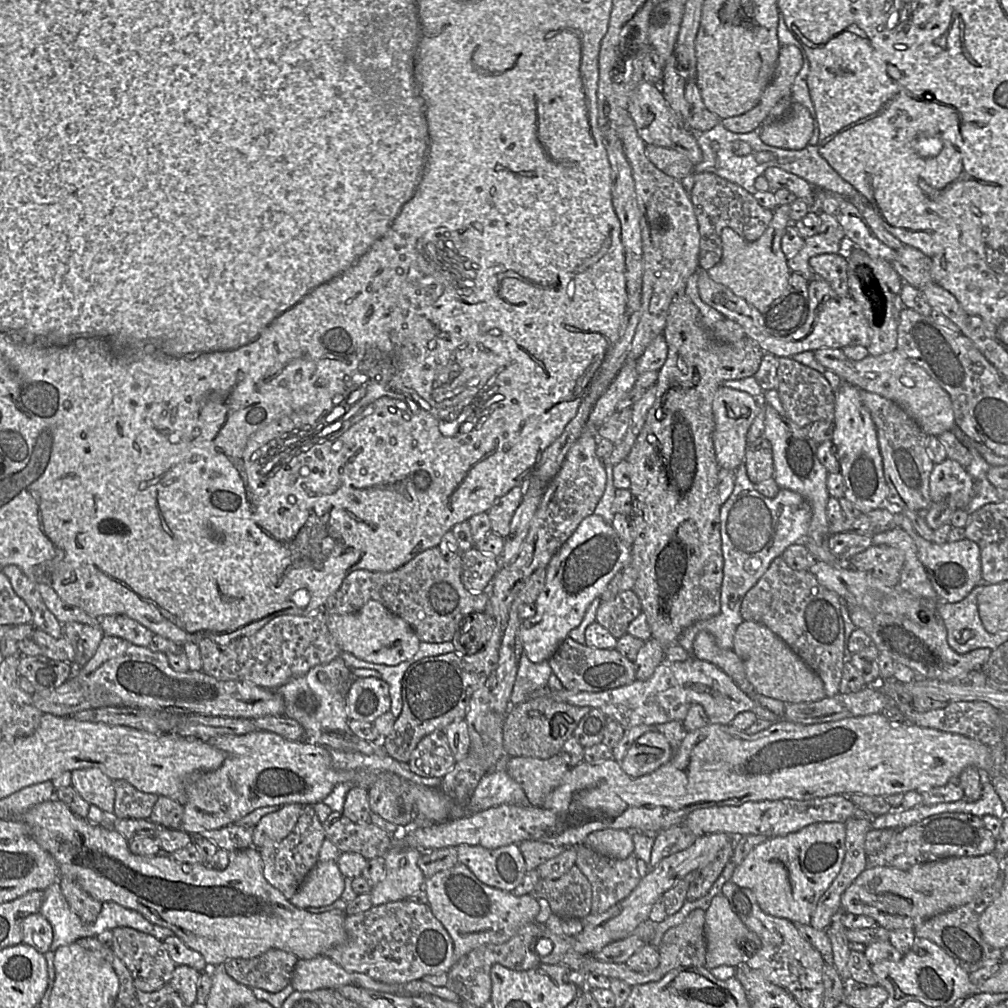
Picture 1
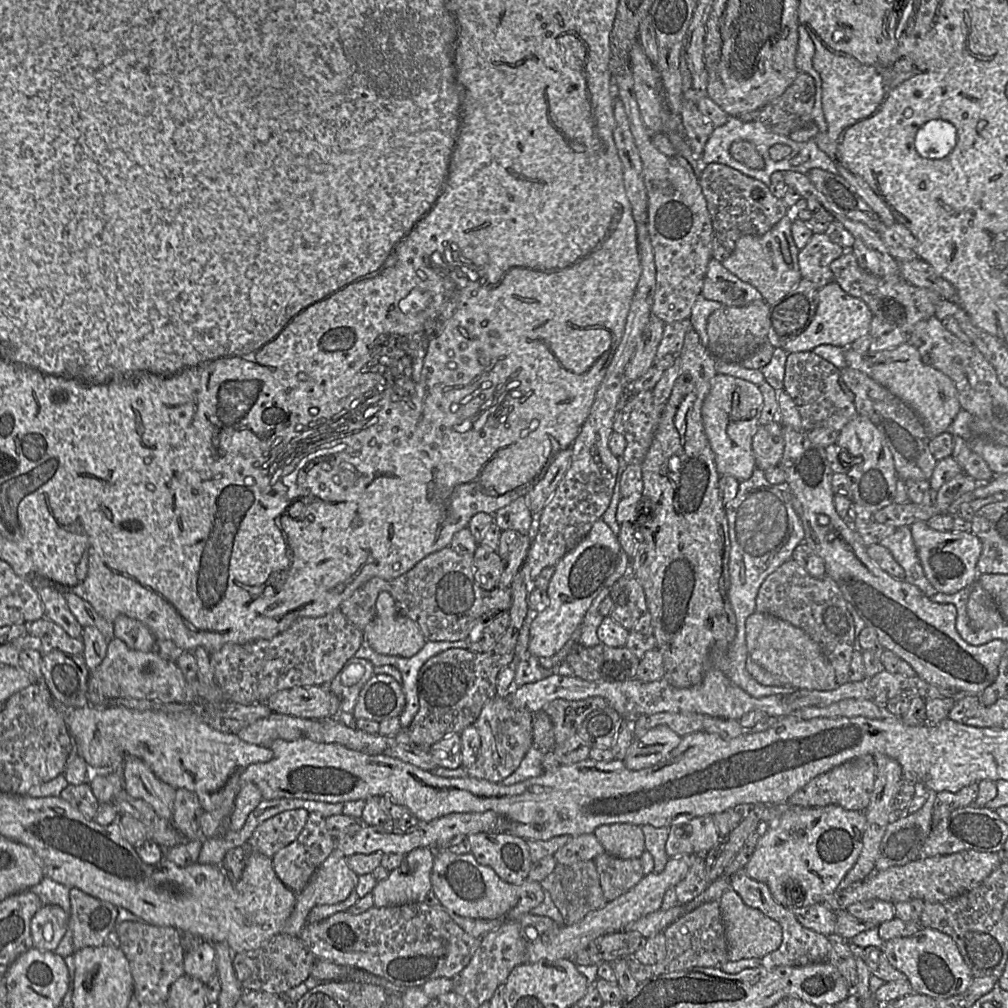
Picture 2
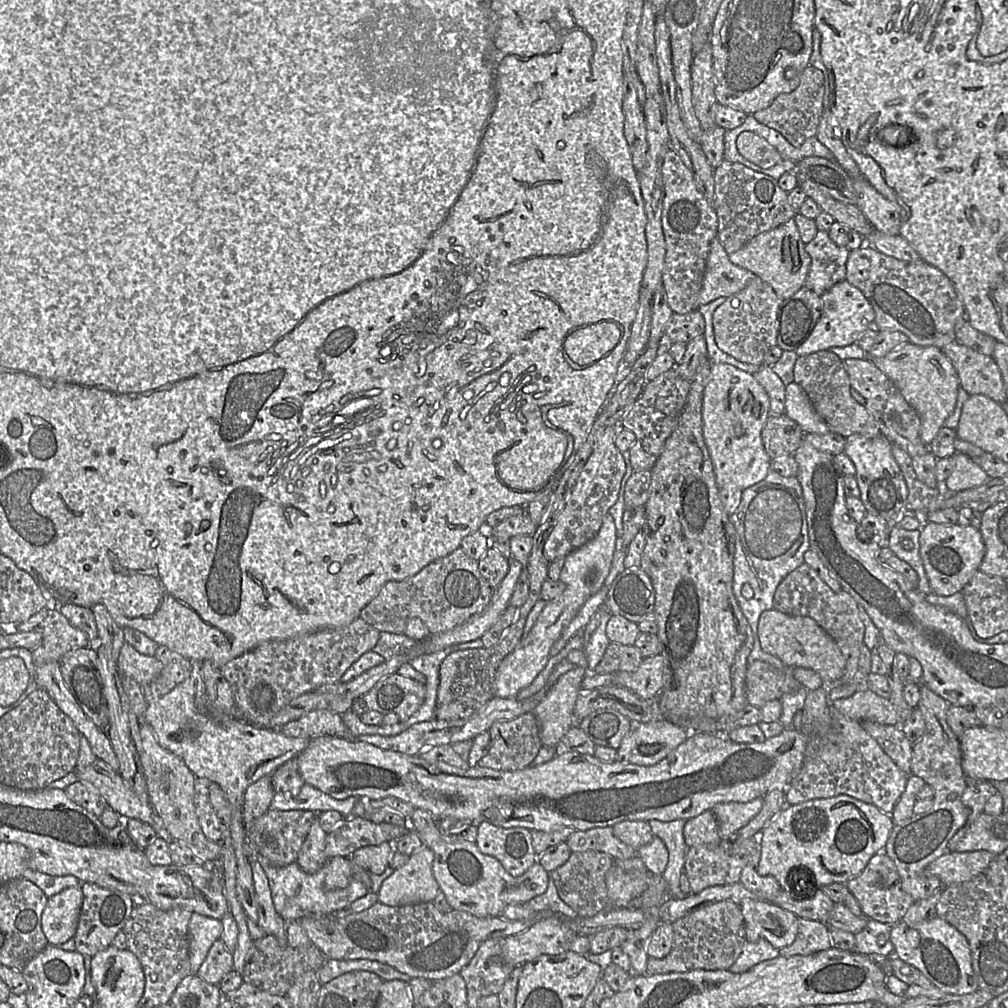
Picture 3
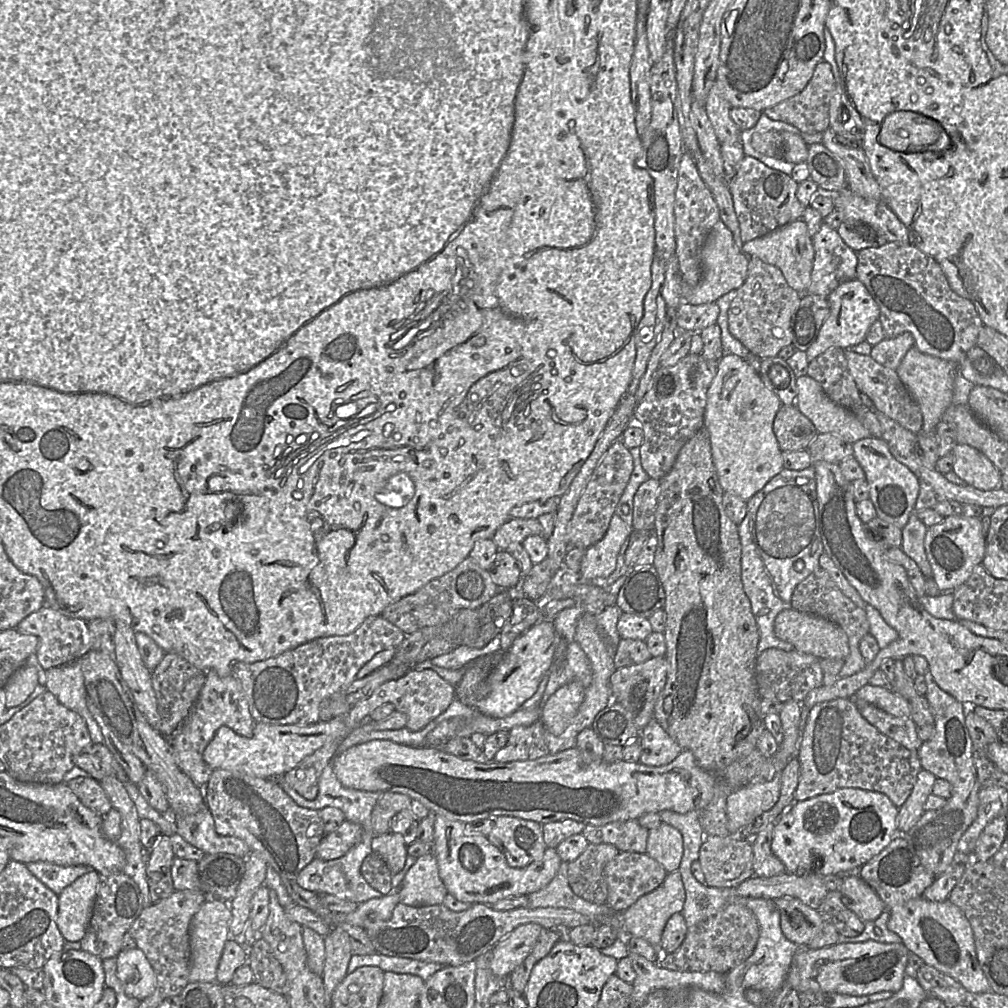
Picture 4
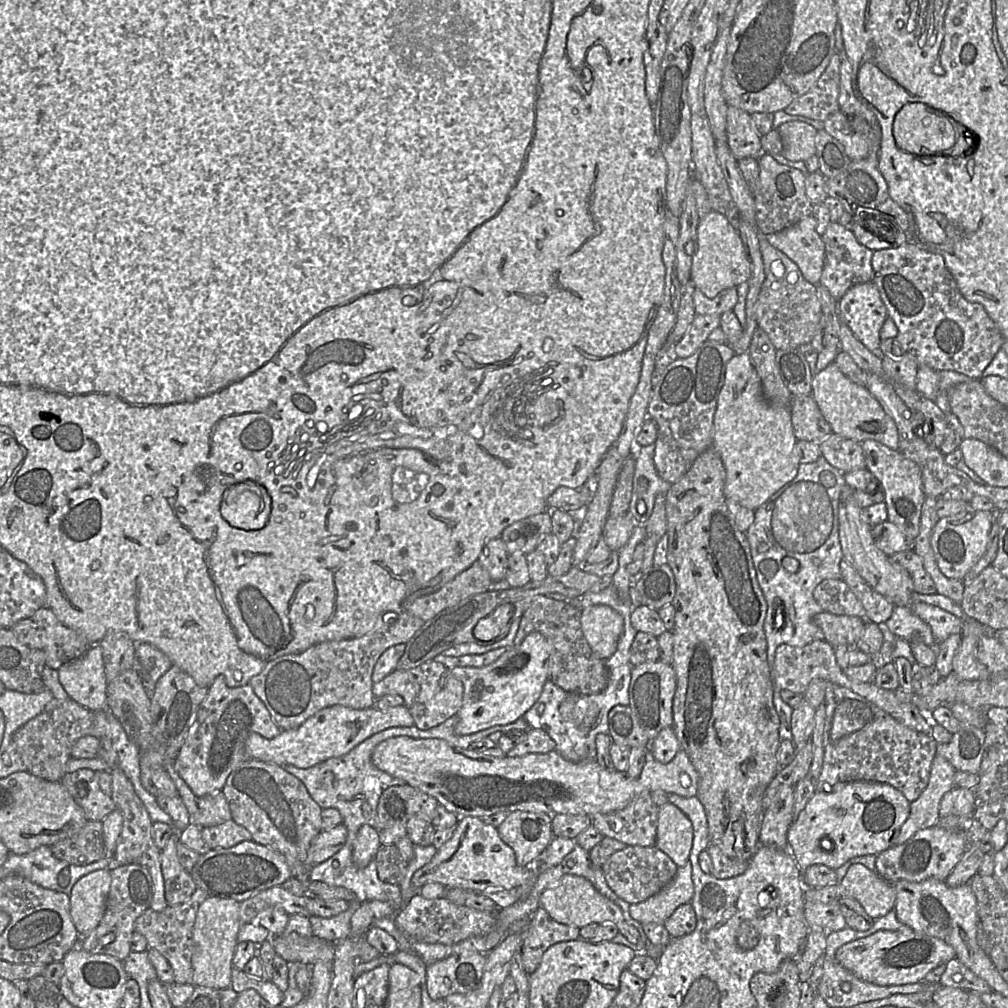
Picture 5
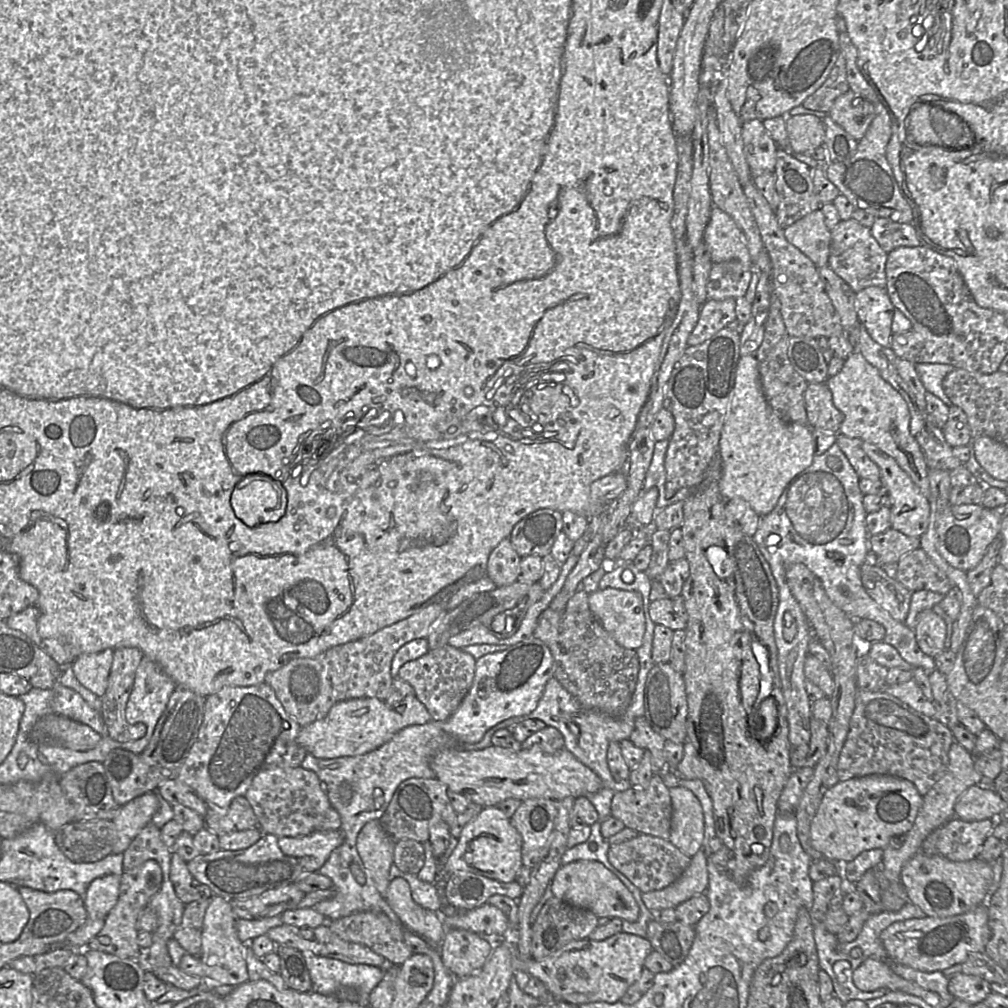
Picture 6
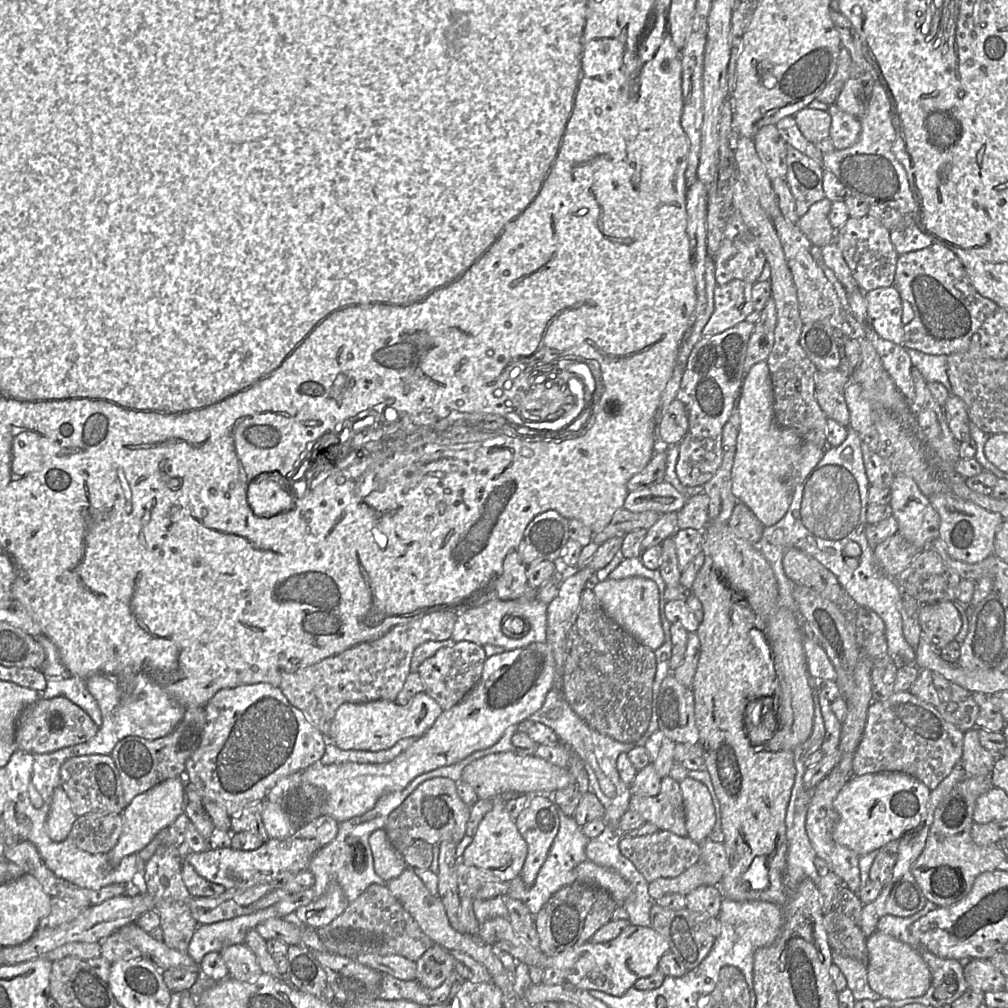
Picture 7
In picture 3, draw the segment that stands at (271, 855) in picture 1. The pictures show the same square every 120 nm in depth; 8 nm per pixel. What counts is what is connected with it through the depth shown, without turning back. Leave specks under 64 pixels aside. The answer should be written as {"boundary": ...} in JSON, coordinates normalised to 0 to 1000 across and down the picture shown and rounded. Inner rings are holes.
{"boundary":[[[314,810],[307,822],[294,852],[294,856],[302,865],[306,867],[313,866],[324,854],[321,844],[324,828],[317,819]]]}

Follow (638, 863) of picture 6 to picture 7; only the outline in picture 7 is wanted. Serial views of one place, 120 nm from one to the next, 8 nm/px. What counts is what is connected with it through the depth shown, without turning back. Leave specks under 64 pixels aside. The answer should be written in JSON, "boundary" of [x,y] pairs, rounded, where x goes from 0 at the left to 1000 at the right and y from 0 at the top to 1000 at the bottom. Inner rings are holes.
{"boundary":[[[660,823],[630,831],[617,830],[614,834],[614,843],[643,876],[652,872],[672,870],[694,853],[692,836],[683,830],[675,830]]]}

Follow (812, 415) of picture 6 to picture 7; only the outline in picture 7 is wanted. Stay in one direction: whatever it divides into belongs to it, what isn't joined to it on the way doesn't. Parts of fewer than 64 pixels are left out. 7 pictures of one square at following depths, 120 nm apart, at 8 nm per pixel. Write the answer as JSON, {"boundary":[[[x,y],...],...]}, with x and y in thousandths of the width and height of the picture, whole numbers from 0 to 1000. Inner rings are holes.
{"boundary":[[[832,365],[811,368],[809,371],[809,394],[819,414],[841,424],[843,409],[837,388],[844,378],[844,370]]]}

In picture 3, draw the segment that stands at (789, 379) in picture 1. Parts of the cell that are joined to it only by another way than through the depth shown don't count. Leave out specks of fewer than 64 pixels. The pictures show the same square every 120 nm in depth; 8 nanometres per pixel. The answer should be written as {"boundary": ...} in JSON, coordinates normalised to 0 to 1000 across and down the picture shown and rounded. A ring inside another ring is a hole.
{"boundary":[[[815,347],[799,353],[792,353],[788,362],[788,379],[803,394],[812,412],[819,419],[823,428],[837,435],[852,431],[859,434],[874,431],[867,414],[844,392],[844,380],[837,365],[837,359],[826,349]]]}

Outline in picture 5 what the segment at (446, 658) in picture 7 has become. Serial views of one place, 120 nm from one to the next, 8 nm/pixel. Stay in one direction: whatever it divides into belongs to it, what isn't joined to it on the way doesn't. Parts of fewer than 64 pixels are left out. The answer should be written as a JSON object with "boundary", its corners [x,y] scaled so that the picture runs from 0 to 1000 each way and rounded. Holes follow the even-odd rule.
{"boundary":[[[431,654],[406,665],[392,664],[381,674],[371,678],[369,686],[372,693],[384,688],[394,688],[400,692],[410,711],[411,719],[418,724],[428,723],[449,709],[452,709],[458,699],[459,678],[445,663]]]}

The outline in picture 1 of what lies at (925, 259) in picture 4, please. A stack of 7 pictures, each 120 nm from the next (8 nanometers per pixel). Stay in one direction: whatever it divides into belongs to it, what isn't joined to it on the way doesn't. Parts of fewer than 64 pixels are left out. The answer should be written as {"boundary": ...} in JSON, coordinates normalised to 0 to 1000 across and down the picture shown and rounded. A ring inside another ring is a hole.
{"boundary":[[[839,250],[811,253],[803,258],[803,262],[808,271],[820,279],[829,292],[842,294]]]}

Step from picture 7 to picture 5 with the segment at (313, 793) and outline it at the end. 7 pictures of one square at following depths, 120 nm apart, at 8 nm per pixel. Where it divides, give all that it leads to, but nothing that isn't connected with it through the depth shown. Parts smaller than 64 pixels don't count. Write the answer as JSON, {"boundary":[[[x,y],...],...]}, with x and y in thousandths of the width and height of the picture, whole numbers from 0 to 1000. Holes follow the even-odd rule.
{"boundary":[[[246,753],[227,769],[219,787],[226,797],[230,815],[245,822],[250,834],[280,847],[290,861],[291,871],[306,871],[302,854],[310,833],[320,824],[319,802],[310,793],[299,774],[281,760]]]}

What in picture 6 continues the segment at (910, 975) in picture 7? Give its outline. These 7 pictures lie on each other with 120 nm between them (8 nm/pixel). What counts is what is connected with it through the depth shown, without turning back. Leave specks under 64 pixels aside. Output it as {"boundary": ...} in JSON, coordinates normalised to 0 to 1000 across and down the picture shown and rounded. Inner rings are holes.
{"boundary":[[[860,950],[846,966],[848,979],[856,984],[865,984],[874,980],[880,980],[883,984],[897,984],[911,989],[918,988],[918,982],[911,977],[889,966],[885,956],[878,951]]]}

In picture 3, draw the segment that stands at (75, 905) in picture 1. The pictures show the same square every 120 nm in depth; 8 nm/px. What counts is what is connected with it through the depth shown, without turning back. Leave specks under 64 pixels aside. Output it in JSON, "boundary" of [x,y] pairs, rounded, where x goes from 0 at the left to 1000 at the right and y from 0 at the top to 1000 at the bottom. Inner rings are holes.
{"boundary":[[[81,876],[82,896],[76,924],[73,929],[74,942],[83,949],[91,949],[111,938],[114,929],[121,924],[134,899],[131,889],[101,881],[93,876]]]}

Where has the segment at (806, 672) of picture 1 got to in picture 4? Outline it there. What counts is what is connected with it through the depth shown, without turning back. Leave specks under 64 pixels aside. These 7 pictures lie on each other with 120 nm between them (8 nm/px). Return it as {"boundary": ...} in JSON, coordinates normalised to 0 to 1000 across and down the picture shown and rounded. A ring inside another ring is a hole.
{"boundary":[[[783,603],[775,606],[768,615],[769,630],[787,640],[794,647],[806,649],[813,654],[839,654],[842,650],[841,631],[829,618],[816,612]]]}

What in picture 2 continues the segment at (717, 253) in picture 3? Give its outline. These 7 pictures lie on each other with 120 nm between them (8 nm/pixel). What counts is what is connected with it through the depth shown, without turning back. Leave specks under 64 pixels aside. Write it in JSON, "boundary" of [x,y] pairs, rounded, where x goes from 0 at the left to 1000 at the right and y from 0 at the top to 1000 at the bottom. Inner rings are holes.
{"boundary":[[[708,256],[702,261],[695,292],[700,298],[727,305],[736,305],[756,298],[749,285],[735,279]]]}

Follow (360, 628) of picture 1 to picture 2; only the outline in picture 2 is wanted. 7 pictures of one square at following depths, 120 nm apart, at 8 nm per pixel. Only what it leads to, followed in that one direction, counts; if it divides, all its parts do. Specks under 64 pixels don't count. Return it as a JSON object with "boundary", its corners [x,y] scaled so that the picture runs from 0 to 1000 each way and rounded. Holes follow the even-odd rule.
{"boundary":[[[378,588],[373,595],[373,610],[360,624],[361,636],[374,648],[407,653],[424,635],[415,619],[394,608],[388,590]]]}

